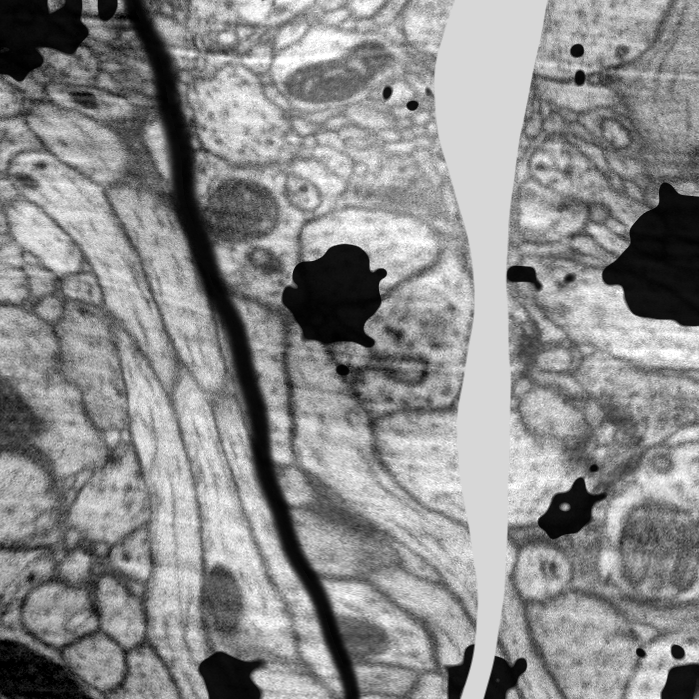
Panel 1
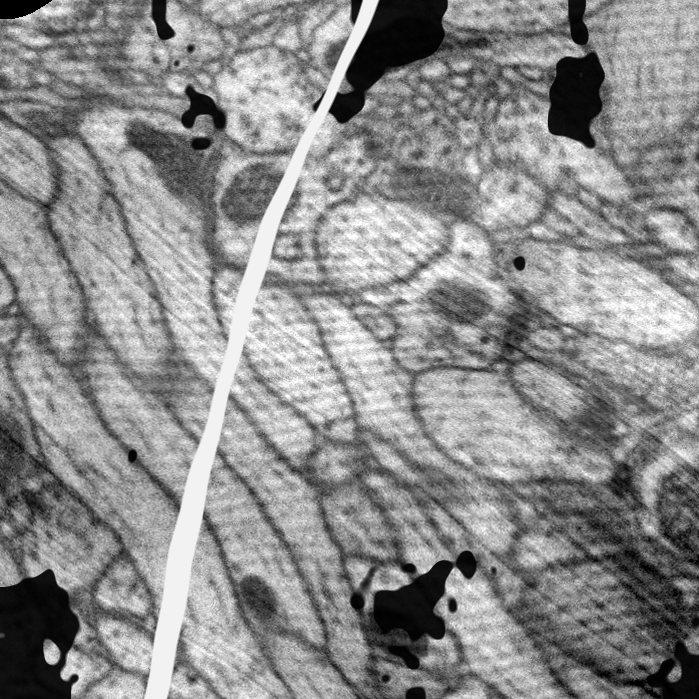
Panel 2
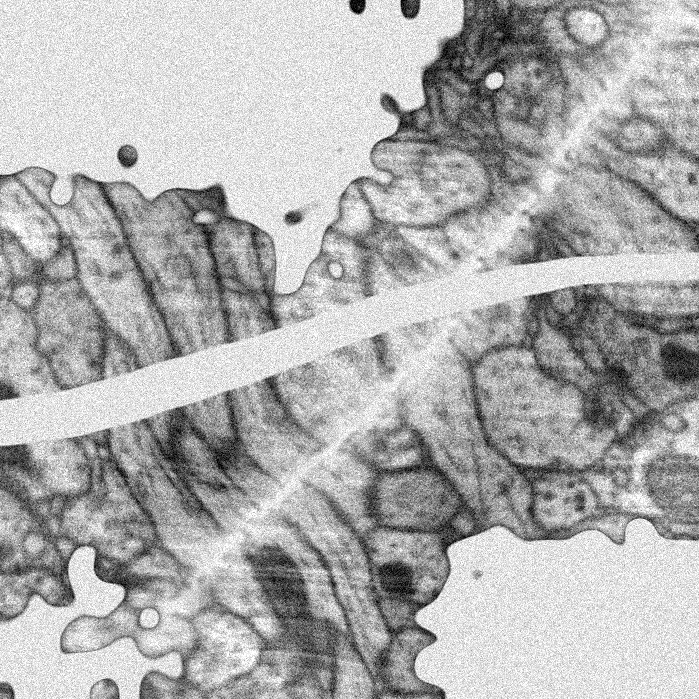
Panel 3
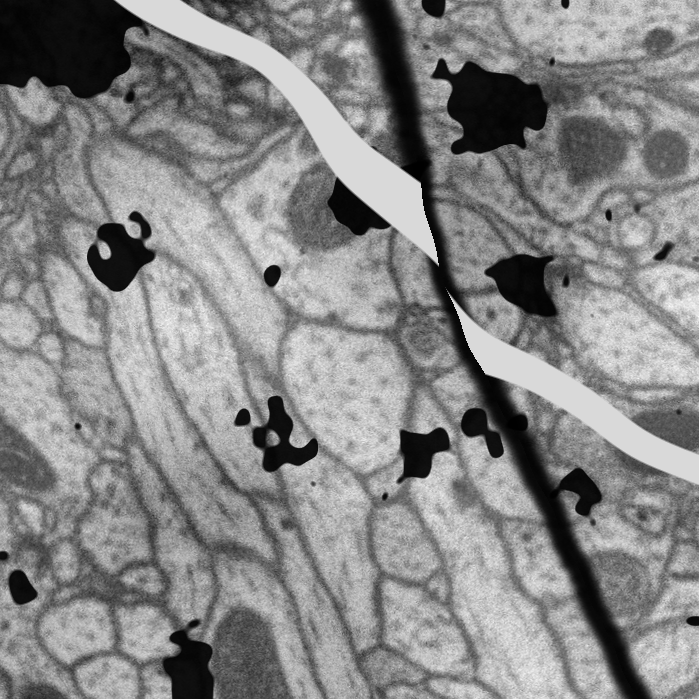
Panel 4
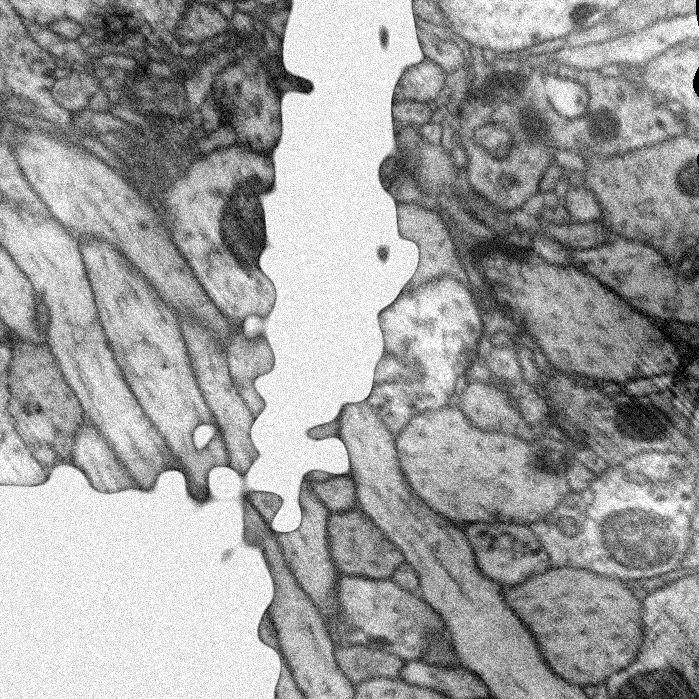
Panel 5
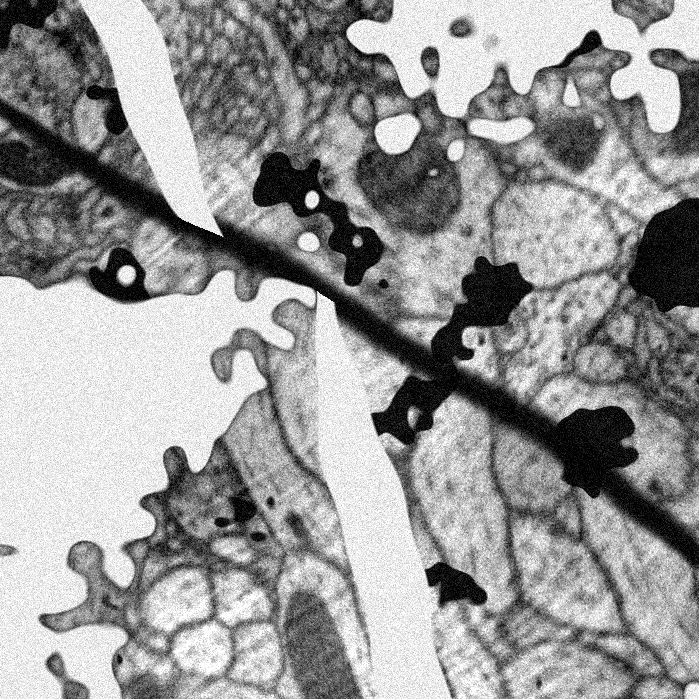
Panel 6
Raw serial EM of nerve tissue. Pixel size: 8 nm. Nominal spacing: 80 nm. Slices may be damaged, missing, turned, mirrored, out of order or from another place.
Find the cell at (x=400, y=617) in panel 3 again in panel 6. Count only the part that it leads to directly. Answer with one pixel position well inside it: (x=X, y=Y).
(x=523, y=629)

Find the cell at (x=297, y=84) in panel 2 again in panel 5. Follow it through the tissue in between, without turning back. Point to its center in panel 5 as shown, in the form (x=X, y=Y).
(x=244, y=94)

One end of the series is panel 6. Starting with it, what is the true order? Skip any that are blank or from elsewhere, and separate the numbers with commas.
6, 4, 5, 3, 1, 2

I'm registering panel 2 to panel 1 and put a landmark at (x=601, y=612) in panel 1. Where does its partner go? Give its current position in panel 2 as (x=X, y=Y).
(x=646, y=572)

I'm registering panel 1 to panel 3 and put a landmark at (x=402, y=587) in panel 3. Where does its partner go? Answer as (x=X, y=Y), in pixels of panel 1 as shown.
(x=361, y=646)

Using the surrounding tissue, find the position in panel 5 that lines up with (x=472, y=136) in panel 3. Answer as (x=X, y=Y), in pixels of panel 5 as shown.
(x=434, y=195)

